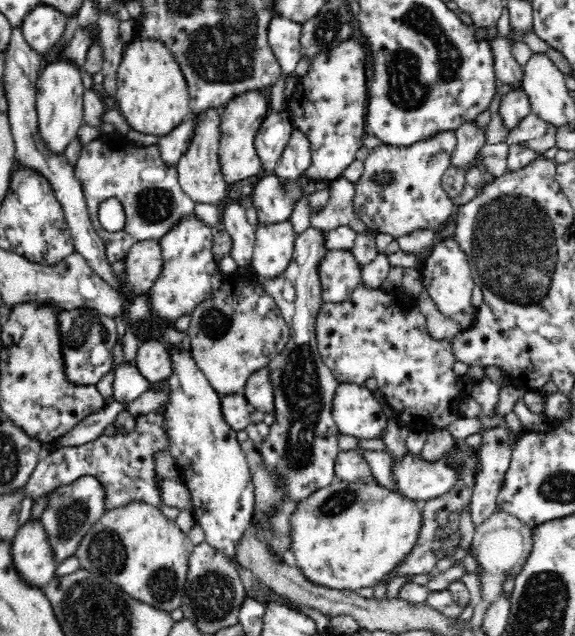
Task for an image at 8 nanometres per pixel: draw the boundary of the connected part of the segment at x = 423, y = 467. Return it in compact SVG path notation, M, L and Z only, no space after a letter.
M407 453L400 461L392 463L392 473L396 480L398 492L411 500L431 500L447 494L459 480L460 472L455 467L439 459L434 462L426 462L419 455Z

